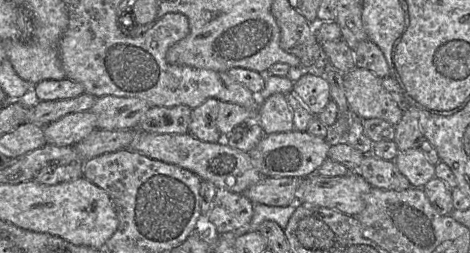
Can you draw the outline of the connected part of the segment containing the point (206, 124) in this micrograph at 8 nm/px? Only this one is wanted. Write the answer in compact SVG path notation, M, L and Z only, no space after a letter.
M208 98L204 103L192 109L188 132L203 142L220 142L223 137L216 125L218 107L218 100Z

